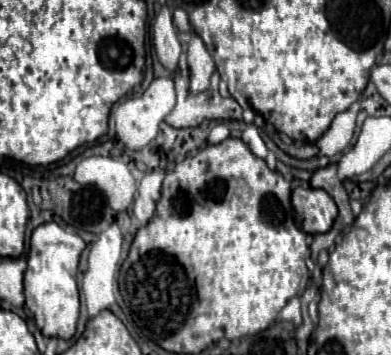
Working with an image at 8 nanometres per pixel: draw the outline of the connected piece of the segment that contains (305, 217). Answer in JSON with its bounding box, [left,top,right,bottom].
[291,186,337,234]

